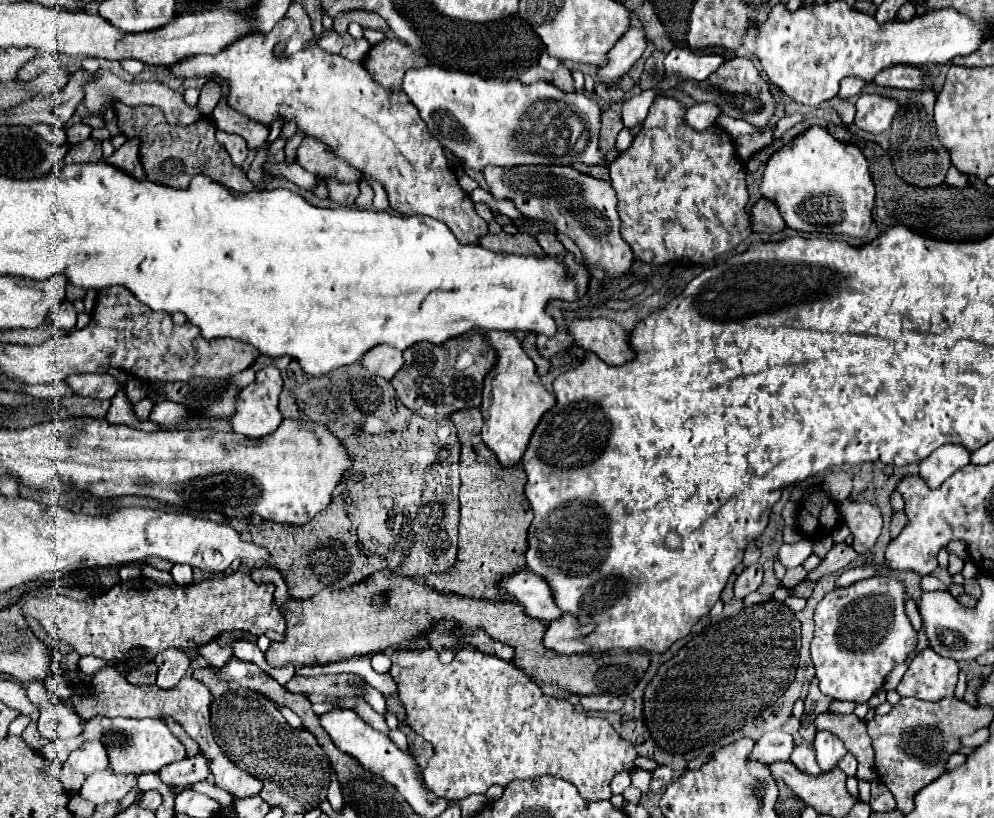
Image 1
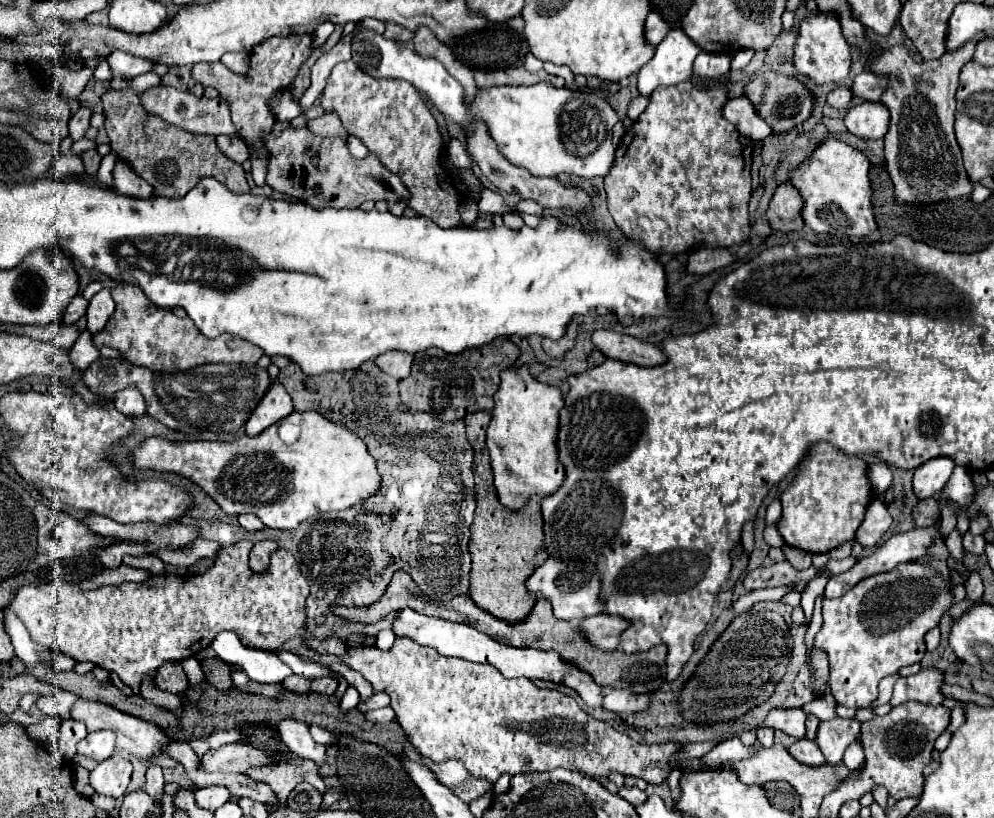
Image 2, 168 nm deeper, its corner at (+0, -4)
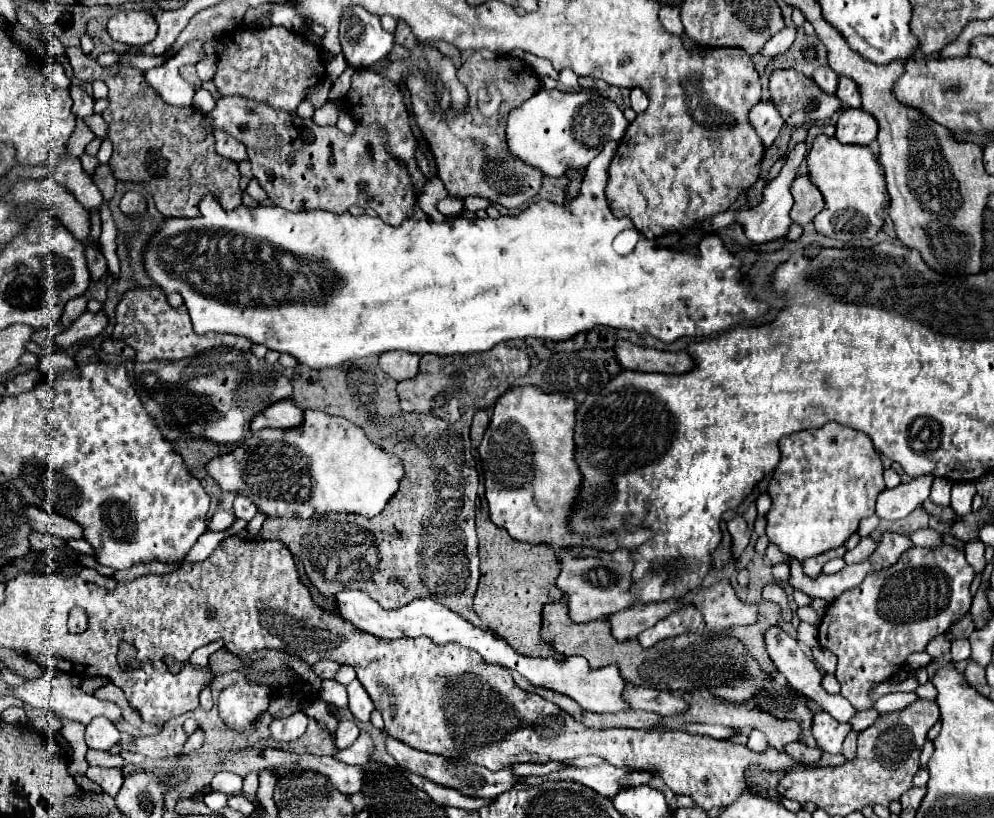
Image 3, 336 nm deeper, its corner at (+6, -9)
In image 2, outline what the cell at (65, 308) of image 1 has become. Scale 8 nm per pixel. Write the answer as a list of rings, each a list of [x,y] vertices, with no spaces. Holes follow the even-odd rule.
[[[77,294],[77,298],[73,298],[71,300],[71,304],[67,306],[67,312],[65,312],[65,324],[73,324],[73,322],[77,322],[79,318],[83,318],[85,316],[85,312],[87,312],[87,300],[81,296],[81,294]]]

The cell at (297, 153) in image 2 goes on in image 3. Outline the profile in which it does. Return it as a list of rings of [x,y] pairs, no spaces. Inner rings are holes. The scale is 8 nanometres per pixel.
[[[221,97],[213,111],[203,119],[203,127],[211,131],[223,129],[247,147],[251,161],[251,171],[259,179],[261,187],[267,191],[269,199],[287,211],[307,211],[307,209],[327,209],[333,213],[345,213],[351,205],[371,207],[389,225],[401,225],[413,213],[415,195],[411,191],[411,179],[395,159],[387,159],[383,151],[383,131],[367,131],[367,127],[357,127],[355,135],[345,135],[337,127],[317,127],[311,119],[299,119],[295,113],[275,111],[265,103],[249,101],[243,97]]]

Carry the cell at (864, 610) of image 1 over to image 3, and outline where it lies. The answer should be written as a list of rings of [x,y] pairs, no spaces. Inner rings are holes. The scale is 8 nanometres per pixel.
[[[943,545],[939,551],[913,547],[899,561],[879,573],[869,573],[863,583],[851,591],[845,591],[837,601],[833,601],[819,625],[819,645],[837,655],[837,671],[835,677],[841,685],[841,695],[857,709],[865,711],[875,705],[871,691],[885,679],[889,679],[911,653],[925,651],[927,643],[945,633],[945,629],[965,615],[971,605],[971,581],[975,577],[973,567],[965,561],[963,551]]]

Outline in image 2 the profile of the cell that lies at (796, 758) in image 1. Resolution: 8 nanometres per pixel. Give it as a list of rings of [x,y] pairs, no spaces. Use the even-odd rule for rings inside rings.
[[[797,740],[795,744],[789,746],[789,754],[799,760],[801,764],[807,764],[807,766],[821,766],[821,762],[825,762],[825,756],[821,754],[819,746],[815,740]]]

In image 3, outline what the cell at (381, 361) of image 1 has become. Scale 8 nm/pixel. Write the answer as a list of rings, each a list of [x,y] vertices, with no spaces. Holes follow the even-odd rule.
[[[389,351],[379,357],[379,369],[385,371],[395,381],[405,381],[417,375],[419,371],[419,355],[403,353],[403,351]]]

